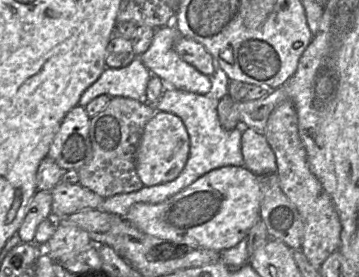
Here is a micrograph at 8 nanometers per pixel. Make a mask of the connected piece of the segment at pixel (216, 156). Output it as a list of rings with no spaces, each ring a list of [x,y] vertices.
[[[171,23],[155,29],[149,48],[125,67],[106,67],[100,77],[81,95],[78,105],[85,107],[91,100],[105,94],[111,97],[126,97],[141,103],[147,103],[146,88],[151,74],[158,76],[167,86],[153,108],[163,112],[176,114],[183,121],[190,140],[188,160],[182,172],[173,181],[151,187],[143,187],[139,191],[117,194],[104,199],[99,211],[125,217],[129,209],[136,203],[159,204],[184,190],[197,179],[223,166],[245,166],[241,150],[241,137],[245,126],[240,124],[232,130],[225,129],[219,120],[218,102],[227,89],[217,88],[216,80],[185,62],[175,51],[175,43],[182,37],[177,27]]]

